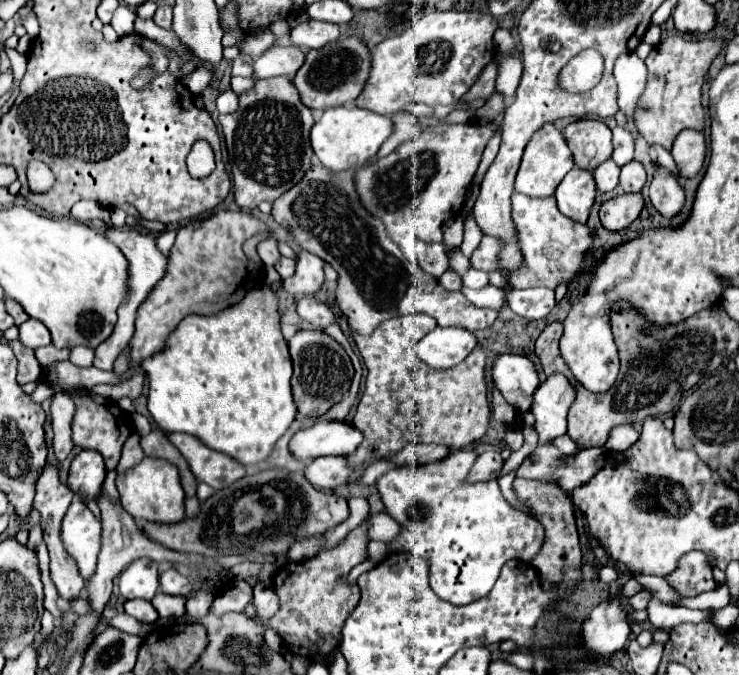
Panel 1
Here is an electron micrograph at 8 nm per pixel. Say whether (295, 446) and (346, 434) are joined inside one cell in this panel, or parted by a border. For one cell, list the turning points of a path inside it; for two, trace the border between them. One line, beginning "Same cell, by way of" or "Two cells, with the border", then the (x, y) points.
Same cell, by way of (320, 447)

